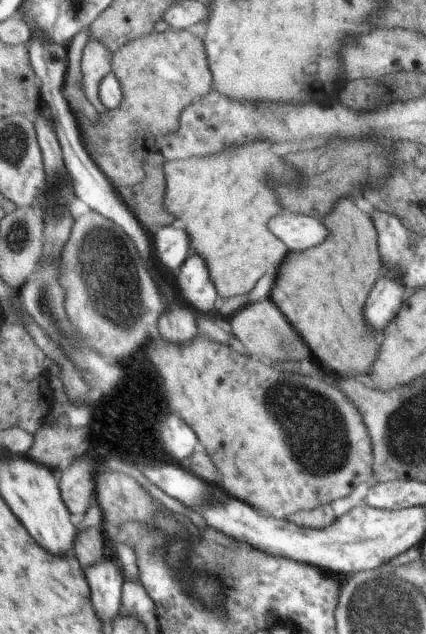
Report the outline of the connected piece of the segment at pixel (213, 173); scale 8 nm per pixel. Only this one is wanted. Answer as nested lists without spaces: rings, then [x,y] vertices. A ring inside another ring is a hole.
[[[268,140],[244,143],[242,147],[228,147],[227,151],[215,155],[190,157],[167,161],[163,166],[166,173],[167,190],[165,201],[167,211],[177,219],[186,222],[184,229],[191,240],[192,253],[198,253],[207,262],[209,275],[222,298],[245,294],[268,270],[278,266],[286,256],[286,246],[268,228],[268,221],[280,214],[282,206],[277,194],[270,190],[274,180],[284,184],[296,184],[298,174],[282,160],[282,156],[272,154],[272,144]]]

